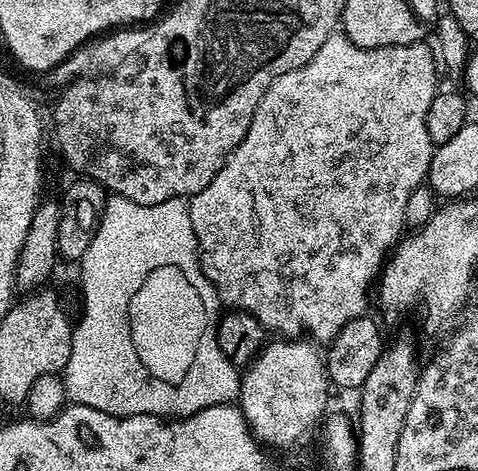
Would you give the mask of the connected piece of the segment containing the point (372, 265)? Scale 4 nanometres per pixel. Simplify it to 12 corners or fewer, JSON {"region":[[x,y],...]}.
{"region":[[326,38],[188,200],[221,305],[331,342],[428,178],[427,43]]}

